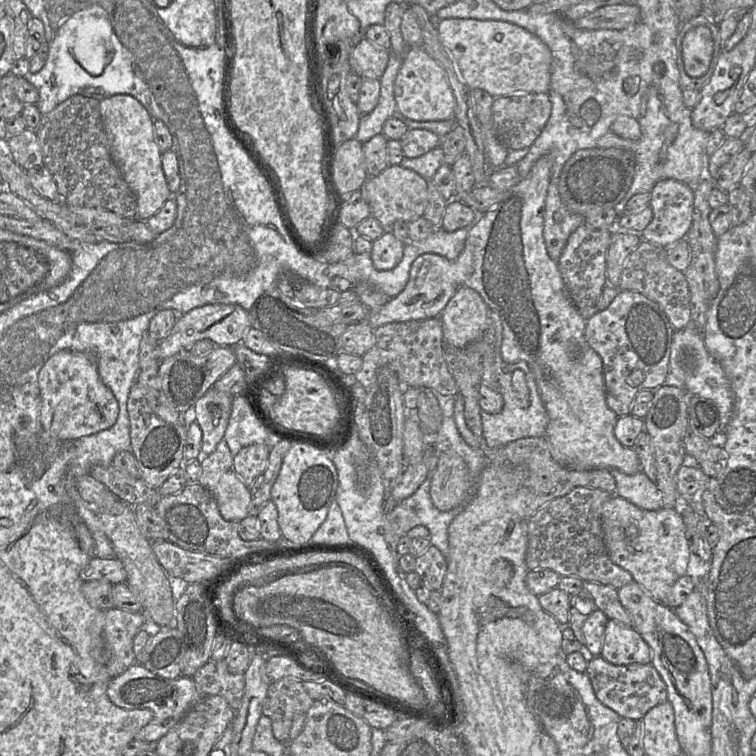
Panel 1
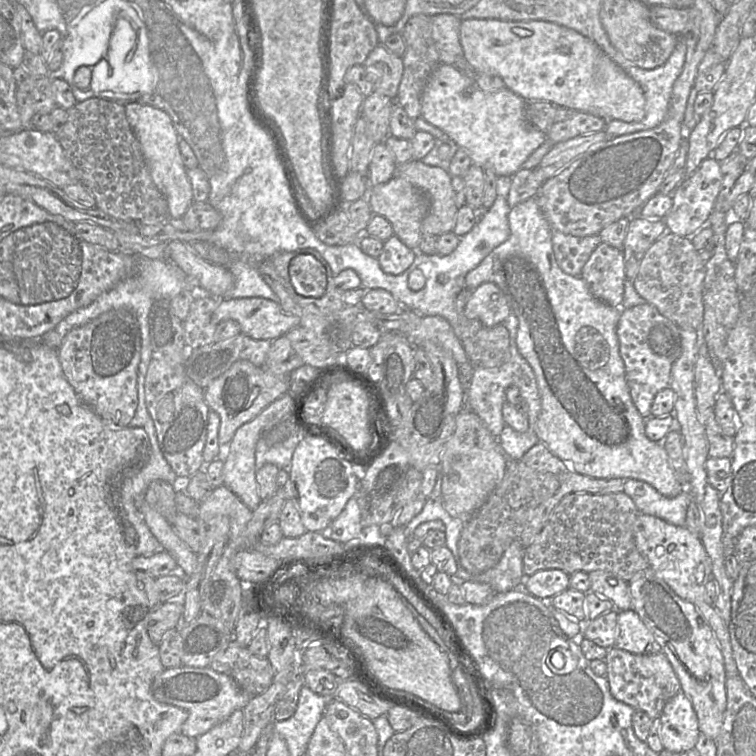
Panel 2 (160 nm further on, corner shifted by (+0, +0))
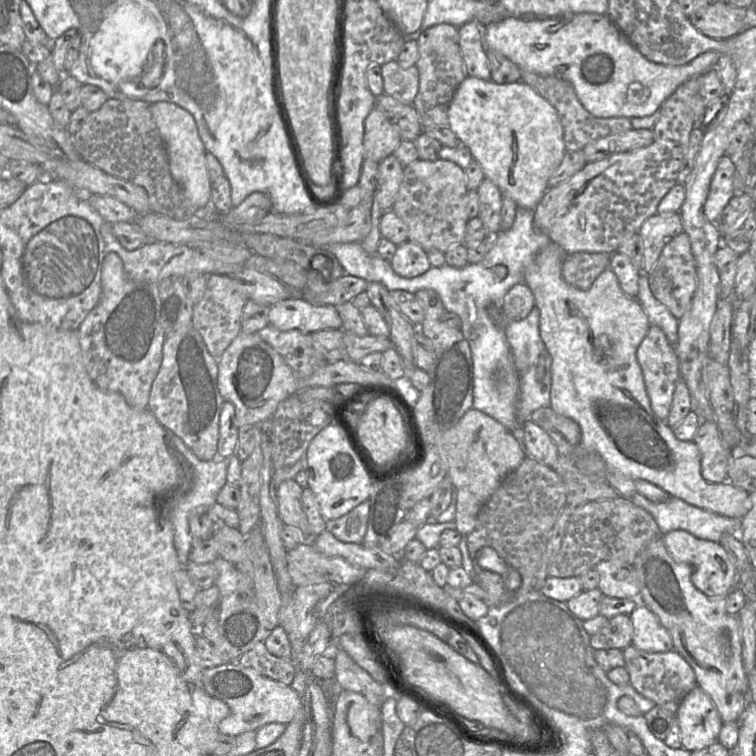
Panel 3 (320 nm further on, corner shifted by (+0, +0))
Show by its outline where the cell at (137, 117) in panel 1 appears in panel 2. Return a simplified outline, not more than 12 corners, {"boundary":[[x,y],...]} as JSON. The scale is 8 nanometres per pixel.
{"boundary":[[124,105],[169,217],[194,202],[179,135],[163,110]]}

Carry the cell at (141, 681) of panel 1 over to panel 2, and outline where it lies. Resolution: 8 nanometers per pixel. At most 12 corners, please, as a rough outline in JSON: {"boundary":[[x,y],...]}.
{"boundary":[[207,667],[165,668],[153,697],[188,713],[196,738],[251,700]]}

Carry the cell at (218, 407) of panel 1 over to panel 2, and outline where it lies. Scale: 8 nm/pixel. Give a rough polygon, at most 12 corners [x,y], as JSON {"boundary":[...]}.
{"boundary":[[244,359],[204,389],[220,447],[287,393],[289,374]]}

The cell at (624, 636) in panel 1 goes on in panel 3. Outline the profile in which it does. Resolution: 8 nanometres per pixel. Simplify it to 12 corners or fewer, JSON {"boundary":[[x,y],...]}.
{"boundary":[[644,604],[630,613],[632,644],[649,652],[674,649],[668,630]]}

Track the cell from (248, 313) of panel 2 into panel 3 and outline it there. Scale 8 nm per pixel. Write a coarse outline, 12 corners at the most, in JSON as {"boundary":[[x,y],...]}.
{"boundary":[[300,296],[270,305],[268,322],[304,333],[342,327],[336,305]]}

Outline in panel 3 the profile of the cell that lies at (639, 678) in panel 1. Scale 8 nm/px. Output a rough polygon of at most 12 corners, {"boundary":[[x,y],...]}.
{"boundary":[[623,649],[629,683],[672,713],[697,685],[674,649]]}

